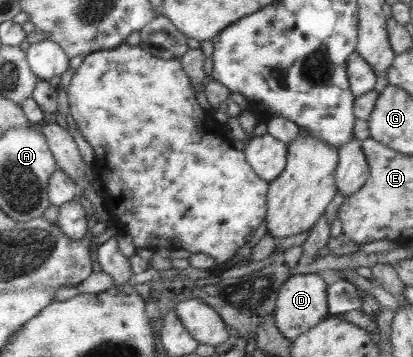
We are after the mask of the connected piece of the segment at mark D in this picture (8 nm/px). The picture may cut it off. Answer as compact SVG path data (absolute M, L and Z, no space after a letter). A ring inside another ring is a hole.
M317 272L293 275L281 285L274 311L274 324L283 336L293 341L329 316L327 288L327 284Z

